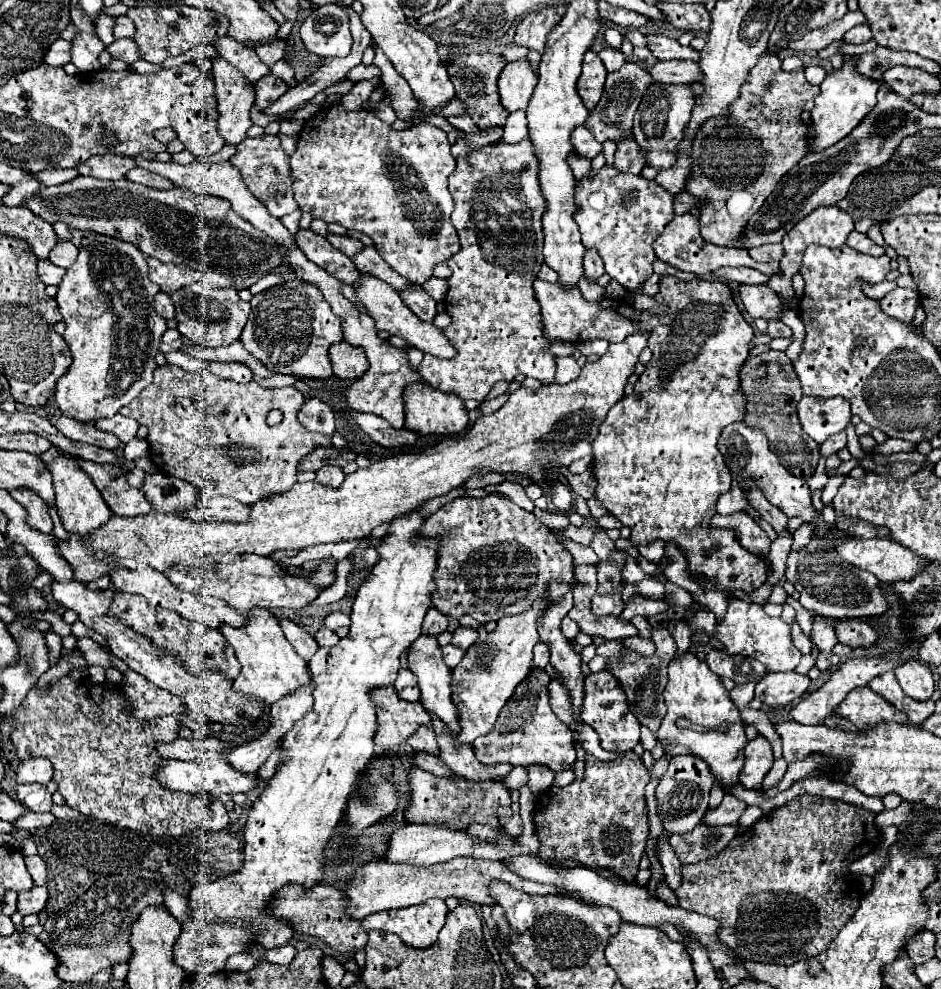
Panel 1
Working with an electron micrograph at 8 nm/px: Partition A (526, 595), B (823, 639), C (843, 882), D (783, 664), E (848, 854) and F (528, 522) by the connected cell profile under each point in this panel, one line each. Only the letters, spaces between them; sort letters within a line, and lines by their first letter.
A F
B
C E
D

